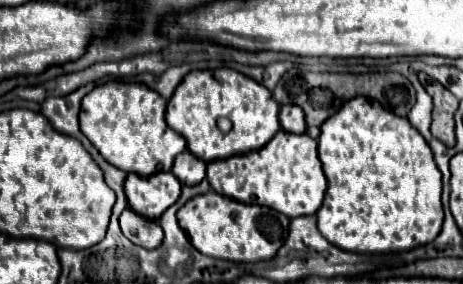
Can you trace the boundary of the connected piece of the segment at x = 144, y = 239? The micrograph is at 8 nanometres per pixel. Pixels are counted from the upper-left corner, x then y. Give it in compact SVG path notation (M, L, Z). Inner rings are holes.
M124 209L122 211L120 227L122 227L122 233L134 245L140 245L140 247L146 247L146 249L160 247L160 243L164 239L164 231L162 231L162 227L156 221L140 217L132 209Z

